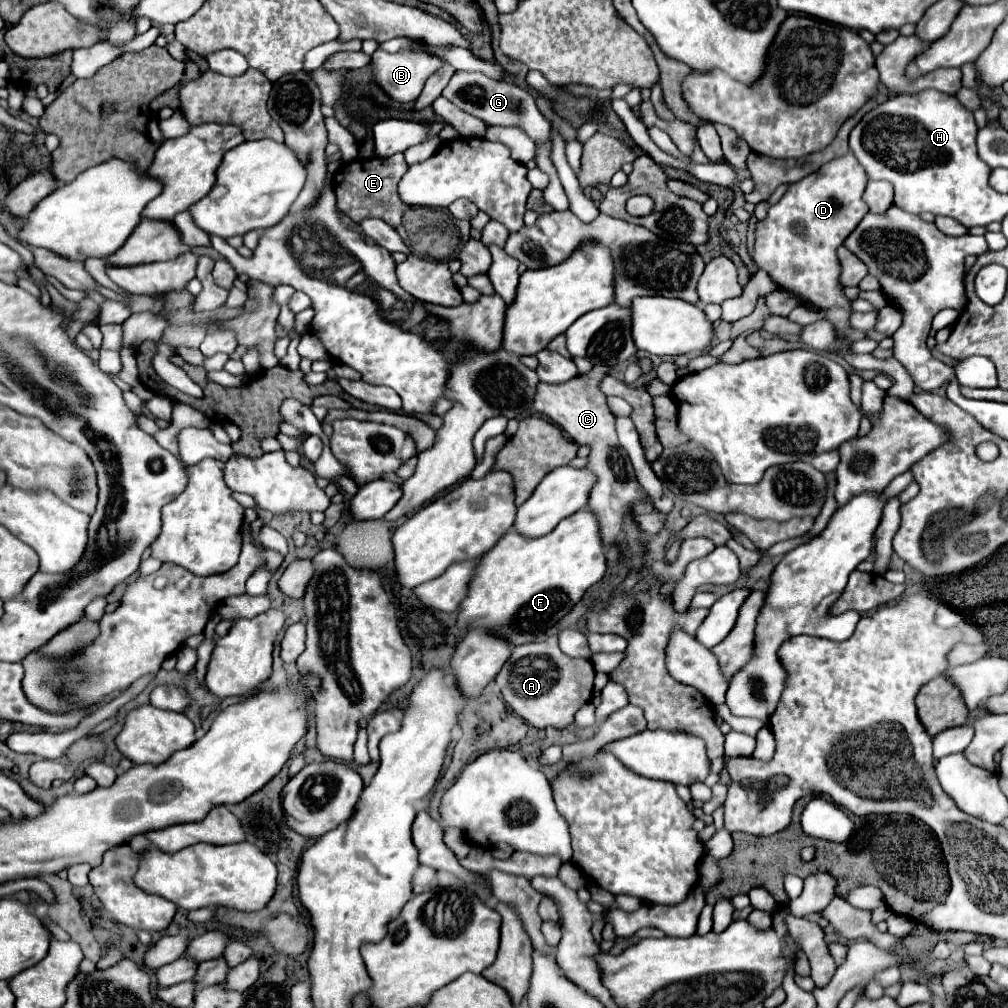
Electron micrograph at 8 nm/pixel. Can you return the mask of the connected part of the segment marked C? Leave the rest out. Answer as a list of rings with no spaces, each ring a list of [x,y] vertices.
[[[594,366],[588,374],[578,374],[572,382],[564,384],[546,384],[538,382],[538,392],[534,396],[534,410],[554,424],[558,424],[576,444],[584,444],[590,448],[586,470],[596,474],[596,486],[592,486],[592,494],[588,498],[590,510],[600,518],[600,532],[604,544],[618,544],[626,554],[642,556],[644,544],[640,542],[640,528],[632,522],[628,514],[628,506],[636,500],[646,498],[646,492],[638,484],[630,458],[626,450],[620,446],[616,436],[616,418],[610,414],[606,406],[606,396],[598,390],[600,380],[608,374],[606,366]]]

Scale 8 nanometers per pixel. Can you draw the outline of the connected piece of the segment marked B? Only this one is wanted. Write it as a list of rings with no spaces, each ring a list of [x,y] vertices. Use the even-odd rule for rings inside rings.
[[[398,50],[396,54],[372,56],[374,76],[378,84],[398,102],[412,102],[420,96],[424,82],[434,74],[442,60],[426,50]]]

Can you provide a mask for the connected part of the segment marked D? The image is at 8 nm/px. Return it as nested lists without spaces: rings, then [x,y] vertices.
[[[852,152],[844,154],[844,158],[836,158],[832,162],[826,162],[816,170],[816,174],[802,178],[796,184],[790,184],[786,194],[780,198],[778,204],[774,204],[768,210],[766,220],[758,222],[756,226],[756,246],[754,246],[754,262],[758,268],[766,270],[780,288],[790,290],[798,294],[804,302],[826,310],[826,320],[834,324],[836,330],[848,328],[848,316],[850,316],[850,300],[844,298],[842,286],[838,284],[840,276],[840,264],[836,258],[836,248],[844,242],[844,238],[858,226],[858,222],[868,212],[868,206],[862,200],[864,188],[866,188],[868,176],[860,162],[856,162],[856,156]]]

